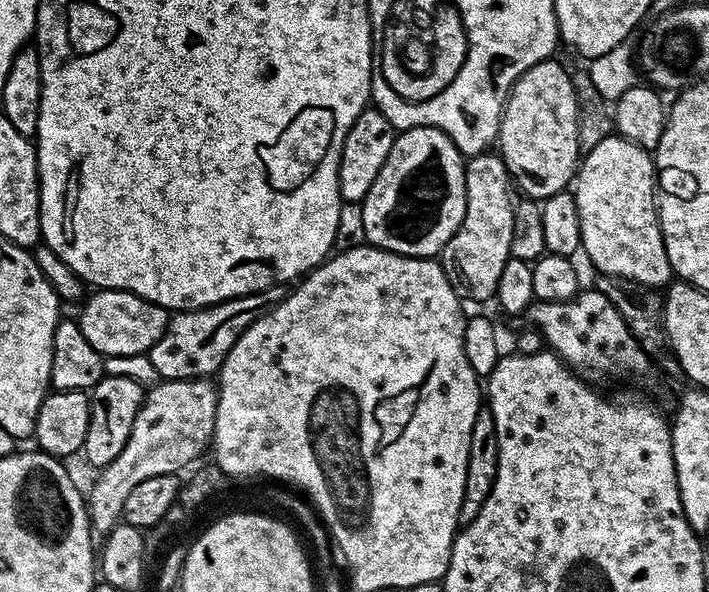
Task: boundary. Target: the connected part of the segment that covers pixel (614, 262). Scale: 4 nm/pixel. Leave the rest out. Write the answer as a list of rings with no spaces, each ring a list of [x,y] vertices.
[[[608,136],[606,142],[598,142],[594,150],[583,153],[574,177],[574,195],[580,219],[580,246],[597,273],[653,290],[663,289],[673,279],[670,258],[666,258],[666,246],[660,233],[656,170],[649,153],[621,136]]]

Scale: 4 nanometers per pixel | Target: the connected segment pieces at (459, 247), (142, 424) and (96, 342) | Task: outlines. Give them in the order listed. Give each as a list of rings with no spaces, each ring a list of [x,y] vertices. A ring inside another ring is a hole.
[[[492,150],[467,157],[464,181],[466,214],[438,259],[457,296],[465,301],[491,301],[498,290],[498,277],[510,258],[510,233],[514,227],[513,189],[504,159]]]
[[[201,378],[198,380],[165,380],[161,379],[160,384],[156,384],[153,388],[149,387],[147,389],[144,405],[138,410],[138,418],[134,418],[134,430],[130,430],[130,438],[126,442],[126,446],[122,446],[122,454],[118,454],[118,458],[114,458],[114,462],[110,462],[104,468],[99,469],[96,481],[92,484],[92,489],[87,489],[86,492],[86,503],[88,505],[88,520],[92,523],[93,533],[97,537],[103,538],[116,527],[118,521],[121,519],[124,503],[126,498],[130,494],[130,490],[134,490],[134,486],[138,486],[138,482],[146,482],[146,478],[154,478],[155,476],[170,476],[179,473],[181,470],[179,468],[184,468],[187,466],[191,460],[196,460],[199,458],[203,452],[212,443],[212,431],[214,430],[214,422],[216,421],[216,398],[218,395],[218,388],[211,379]]]
[[[117,288],[96,290],[91,294],[92,297],[88,296],[83,301],[84,309],[81,310],[80,316],[78,315],[78,323],[82,334],[86,334],[86,342],[90,342],[90,346],[94,346],[94,350],[98,350],[105,358],[143,357],[168,329],[169,309],[158,306],[138,294],[123,292]]]

